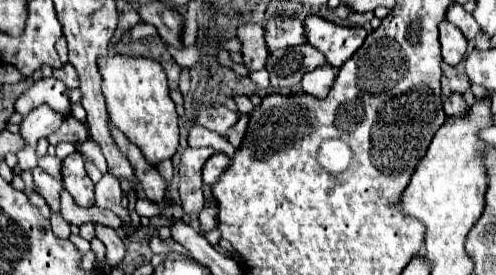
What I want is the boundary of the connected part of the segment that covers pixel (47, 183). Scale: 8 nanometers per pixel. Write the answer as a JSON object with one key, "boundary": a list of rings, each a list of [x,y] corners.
{"boundary":[[[40,167],[32,169],[32,175],[34,175],[34,187],[36,187],[36,193],[42,195],[48,203],[48,207],[52,211],[60,211],[60,191],[62,191],[62,181],[50,177],[48,173],[44,173]]]}

